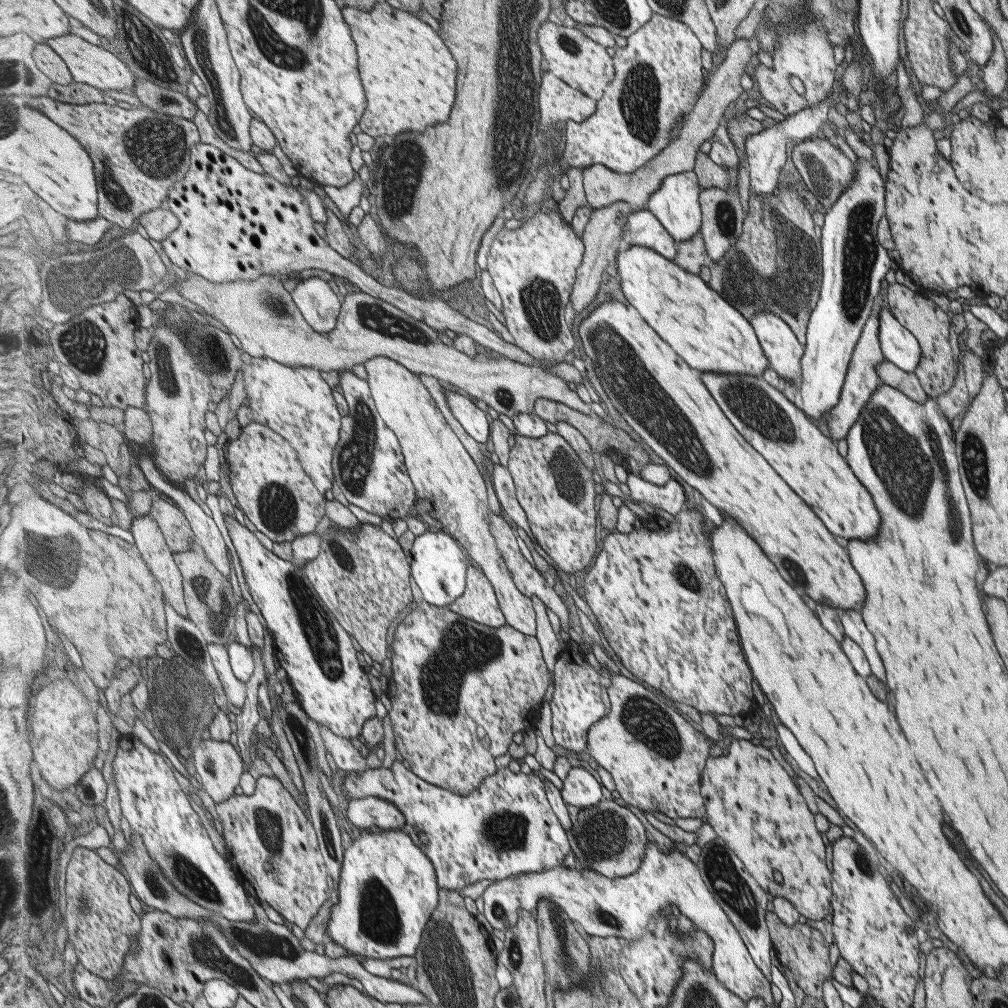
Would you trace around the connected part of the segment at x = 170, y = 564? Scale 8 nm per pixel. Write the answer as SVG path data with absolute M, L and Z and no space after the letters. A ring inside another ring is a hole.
M149 515L137 517L133 520L131 532L135 544L147 561L153 574L163 584L165 600L183 616L189 616L185 606L185 590L183 590L183 574L173 560L174 550L169 546L159 523Z

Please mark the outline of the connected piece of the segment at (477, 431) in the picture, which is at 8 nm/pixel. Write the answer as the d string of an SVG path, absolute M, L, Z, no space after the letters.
M445 390L446 397L452 414L459 421L464 429L477 441L487 442L489 436L492 436L491 424L487 418L485 406L479 402L475 402L472 397L467 398L459 392L453 390Z

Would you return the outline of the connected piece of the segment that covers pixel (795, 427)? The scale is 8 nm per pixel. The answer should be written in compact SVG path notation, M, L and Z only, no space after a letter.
M713 372L705 374L705 386L709 386L708 389L713 390L713 398L721 402L720 409L725 410L729 418L733 418L733 426L737 426L736 430L741 430L741 434L749 438L748 443L751 446L757 446L757 450L761 450L761 454L765 454L765 458L773 462L773 470L777 470L777 474L781 474L781 478L785 478L785 482L789 482L789 486L793 486L793 490L797 490L797 494L801 494L801 498L805 498L805 502L809 502L809 506L813 506L813 510L821 514L821 522L825 522L825 526L829 526L833 534L847 540L857 538L860 541L876 536L879 530L879 514L871 502L871 496L855 480L845 460L837 454L835 444L829 438L825 438L805 418L805 412L801 412L801 409L779 389L771 387L761 376L743 376L737 373L713 374Z

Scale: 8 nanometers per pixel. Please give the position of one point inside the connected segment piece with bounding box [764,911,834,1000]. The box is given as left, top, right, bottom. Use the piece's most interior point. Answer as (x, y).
(801, 949)

